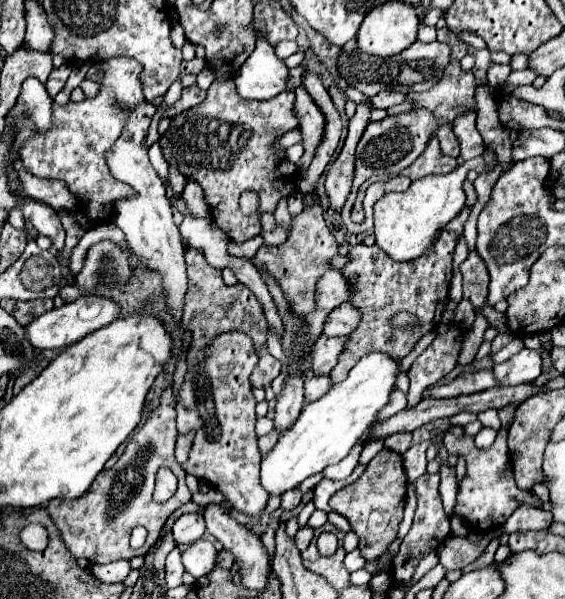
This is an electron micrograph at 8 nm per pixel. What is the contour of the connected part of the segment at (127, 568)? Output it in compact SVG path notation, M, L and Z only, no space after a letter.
M119 560L119 562L111 562L111 564L93 564L91 566L91 574L99 580L103 578L103 582L123 582L127 578L127 574L131 572L131 562L127 560Z

